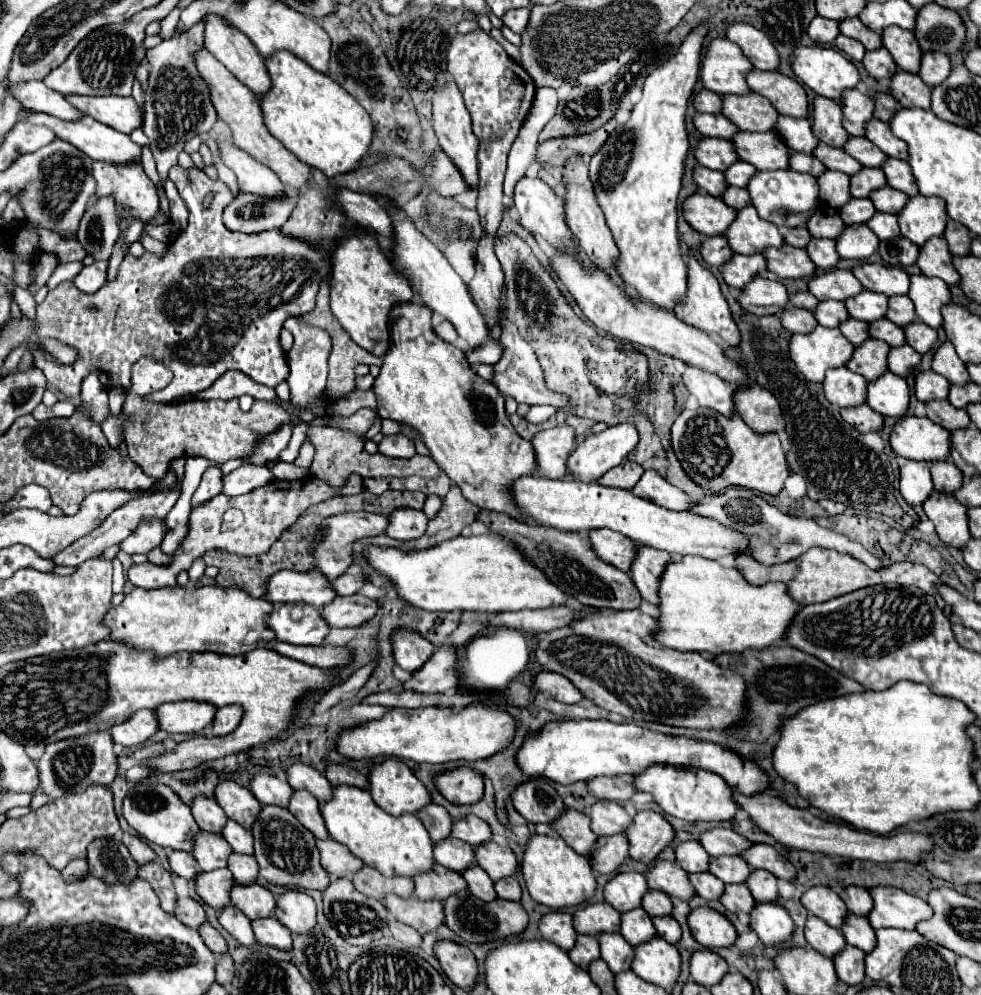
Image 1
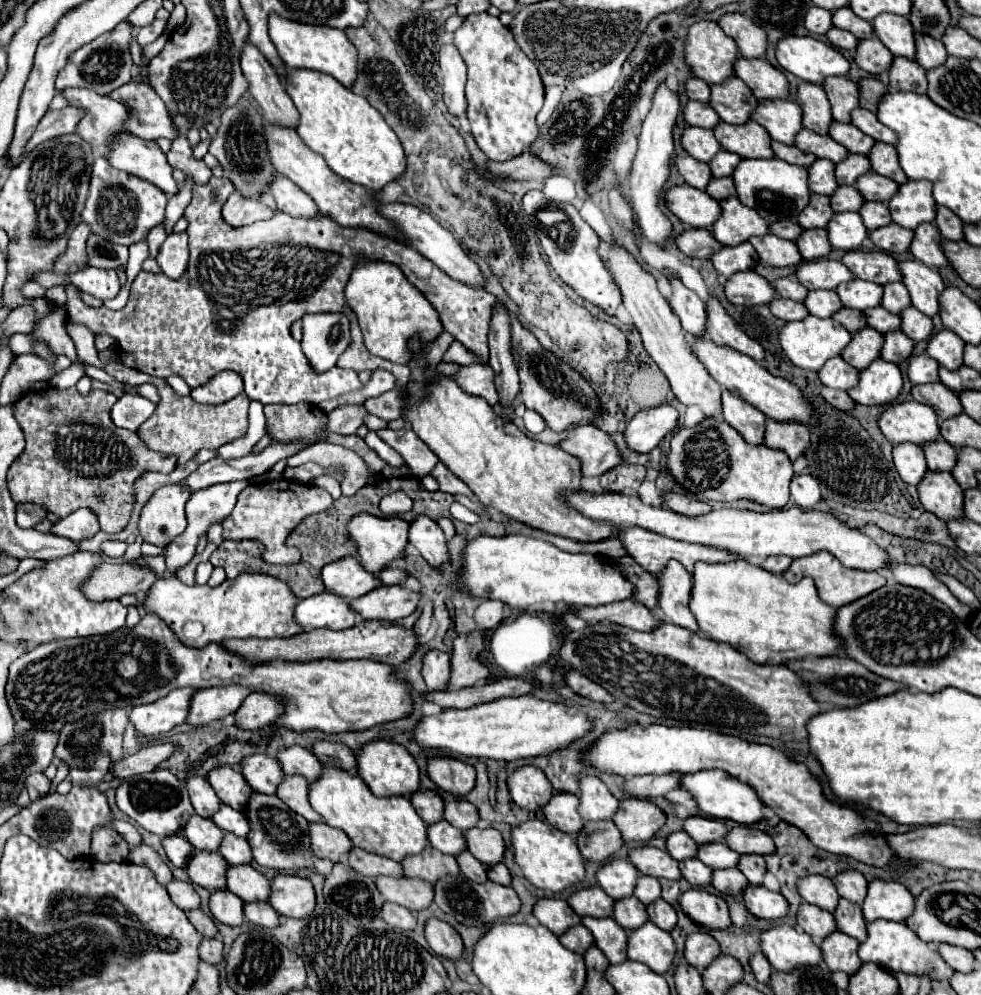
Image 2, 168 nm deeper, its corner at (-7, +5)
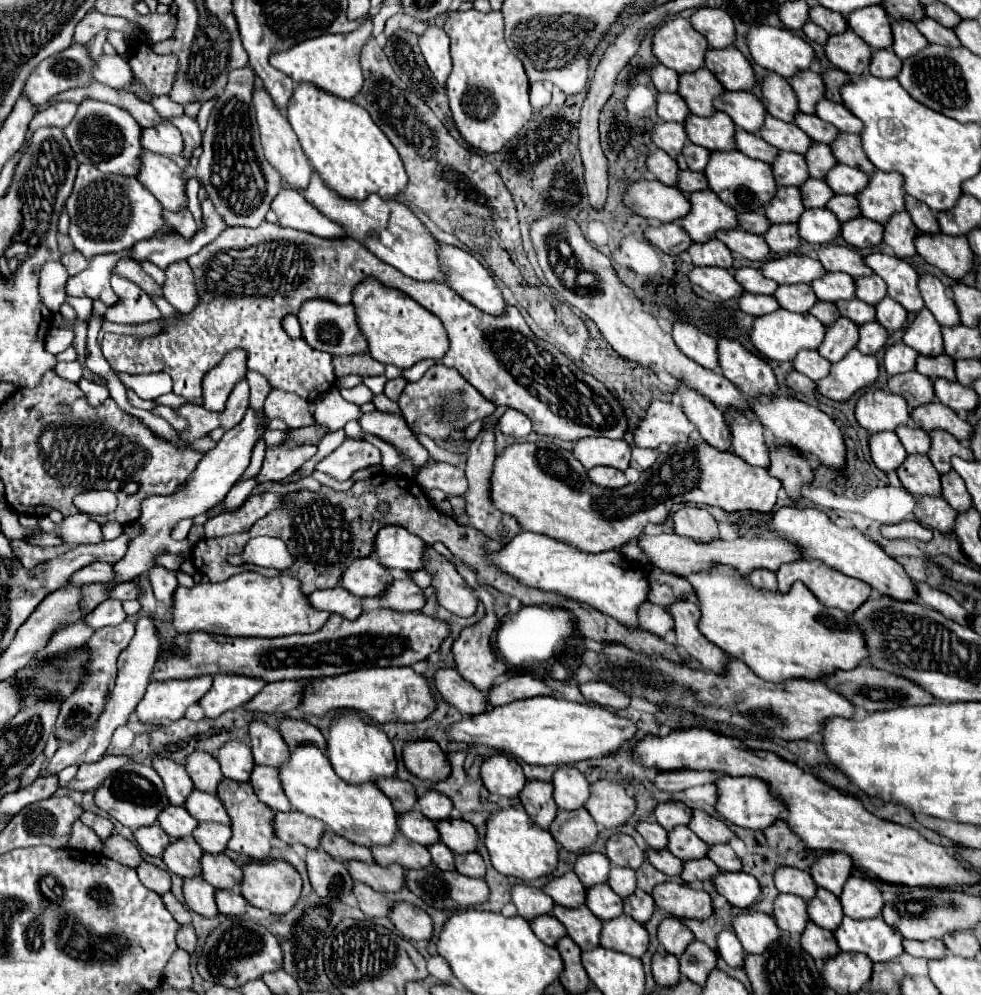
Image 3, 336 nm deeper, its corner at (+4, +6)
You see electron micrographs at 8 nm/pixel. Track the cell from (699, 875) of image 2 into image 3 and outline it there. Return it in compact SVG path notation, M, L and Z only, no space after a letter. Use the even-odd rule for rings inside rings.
M663 848L663 850L649 850L649 852L647 852L647 858L649 858L649 862L651 862L657 870L661 870L661 872L667 874L667 876L677 878L677 876L681 876L681 872L683 872L683 860L679 860L677 856L673 856L667 848Z

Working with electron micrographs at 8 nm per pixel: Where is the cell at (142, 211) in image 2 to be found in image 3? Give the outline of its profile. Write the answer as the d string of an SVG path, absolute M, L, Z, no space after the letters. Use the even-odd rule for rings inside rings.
M91 164L79 166L75 188L65 204L65 210L71 218L69 236L75 248L85 256L119 252L167 228L161 218L161 204L135 176L103 174L97 168L91 168Z

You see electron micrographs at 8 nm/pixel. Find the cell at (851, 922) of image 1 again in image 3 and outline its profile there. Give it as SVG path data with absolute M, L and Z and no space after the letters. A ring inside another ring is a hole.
M823 888L817 890L815 900L809 902L807 910L809 910L809 918L817 926L831 930L831 932L835 932L839 928L839 924L843 922L843 916L845 916L843 908L841 908L841 900Z

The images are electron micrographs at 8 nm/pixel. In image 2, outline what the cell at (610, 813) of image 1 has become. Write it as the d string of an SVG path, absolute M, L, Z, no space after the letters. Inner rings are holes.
M586 775L580 779L578 797L580 797L578 813L584 821L610 819L620 805L620 801L608 791L608 787L596 775Z

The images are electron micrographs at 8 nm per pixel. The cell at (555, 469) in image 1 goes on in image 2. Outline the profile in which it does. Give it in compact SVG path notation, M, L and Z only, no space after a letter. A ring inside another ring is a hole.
M578 425L572 435L560 443L560 447L582 459L582 475L602 475L612 467L622 463L622 453L618 451L614 439L594 425Z

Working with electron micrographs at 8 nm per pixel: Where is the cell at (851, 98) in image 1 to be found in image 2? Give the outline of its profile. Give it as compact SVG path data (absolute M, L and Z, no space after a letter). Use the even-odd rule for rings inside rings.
M826 77L822 83L832 105L832 119L850 123L850 111L858 107L858 87L848 77Z

